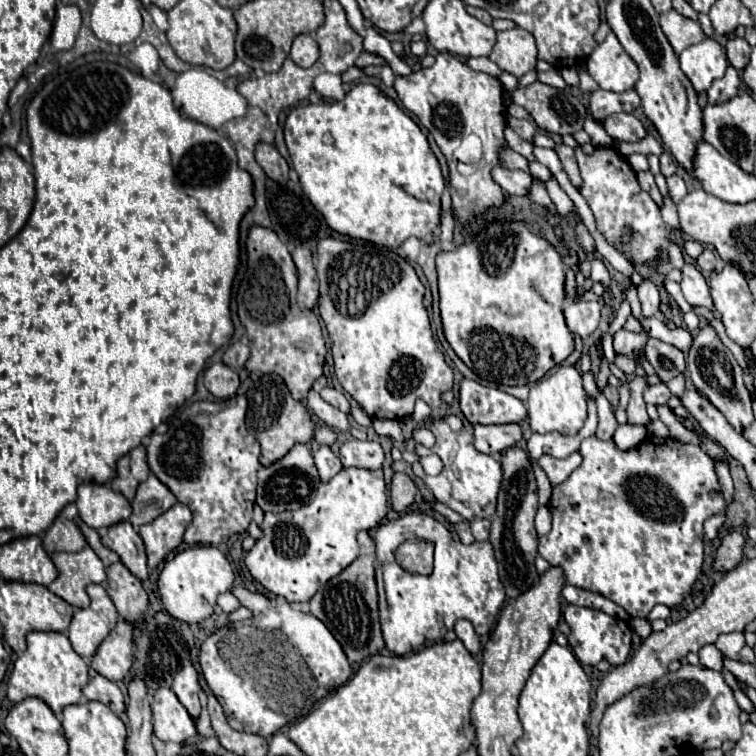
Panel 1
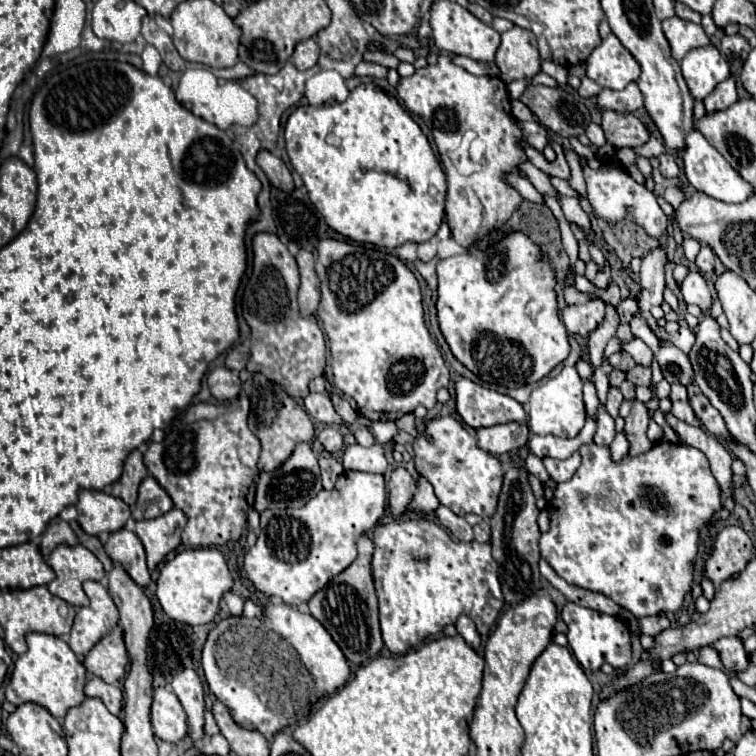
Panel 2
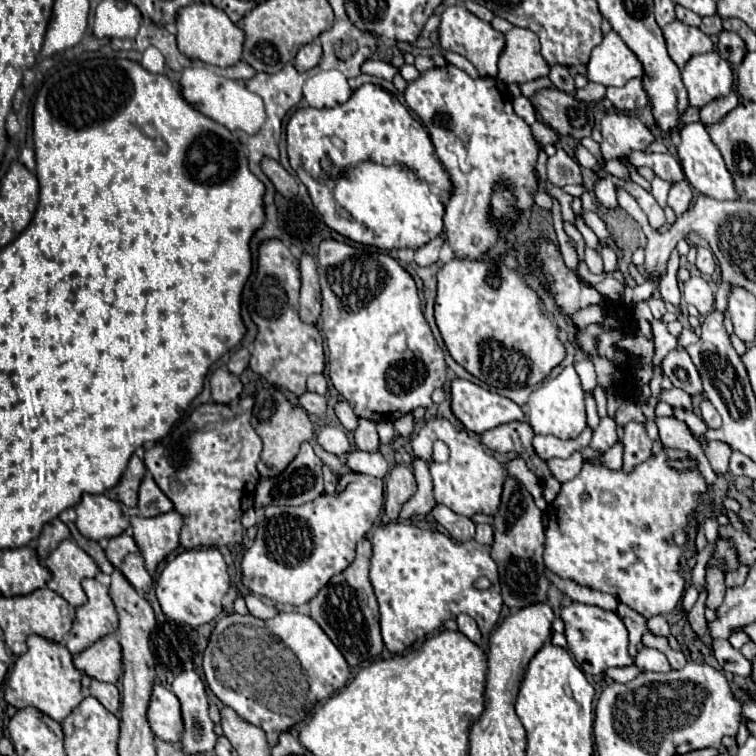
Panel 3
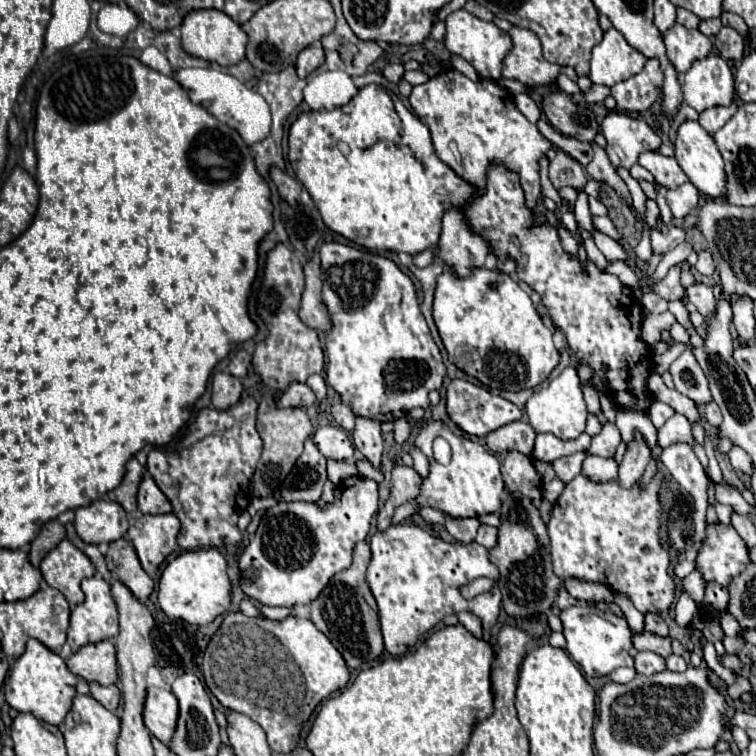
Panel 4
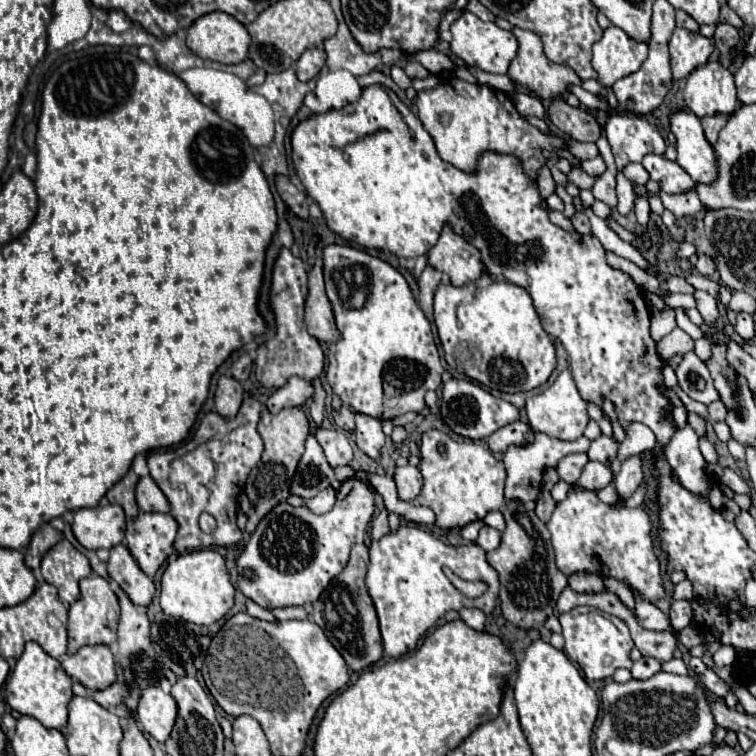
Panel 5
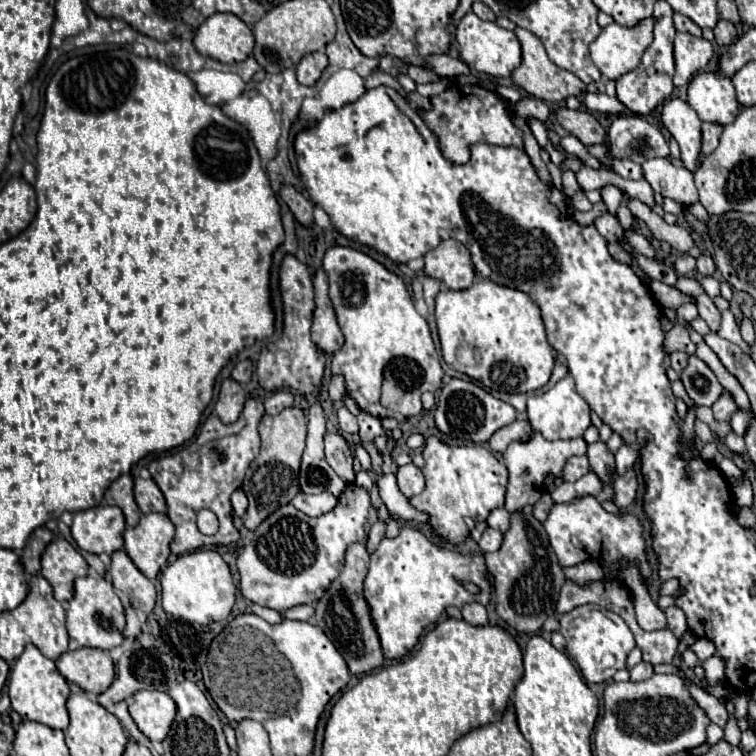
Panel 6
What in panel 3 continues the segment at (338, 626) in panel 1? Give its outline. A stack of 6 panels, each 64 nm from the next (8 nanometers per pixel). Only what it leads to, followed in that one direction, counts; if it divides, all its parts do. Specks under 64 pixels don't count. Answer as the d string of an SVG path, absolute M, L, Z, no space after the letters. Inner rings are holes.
M362 538L356 548L354 562L334 578L310 600L310 616L320 624L320 628L330 636L330 640L344 654L346 662L354 668L366 660L380 656L384 642L380 636L378 624L378 604L374 588L368 580L368 566L372 558L372 544L368 538Z

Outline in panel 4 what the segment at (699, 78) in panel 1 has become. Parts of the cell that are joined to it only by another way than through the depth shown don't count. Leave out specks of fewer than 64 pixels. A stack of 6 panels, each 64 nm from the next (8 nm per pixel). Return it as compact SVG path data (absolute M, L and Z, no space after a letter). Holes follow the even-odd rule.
M710 54L696 60L684 74L684 102L696 112L710 106L726 106L734 100L734 76L726 60Z

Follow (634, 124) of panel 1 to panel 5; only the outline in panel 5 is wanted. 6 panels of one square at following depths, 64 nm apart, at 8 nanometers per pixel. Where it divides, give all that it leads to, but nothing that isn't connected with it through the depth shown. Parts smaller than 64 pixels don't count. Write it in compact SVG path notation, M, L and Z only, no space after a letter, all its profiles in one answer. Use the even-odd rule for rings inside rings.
M610 114L604 124L618 174L630 162L642 162L646 154L664 154L666 144L660 132L640 116Z

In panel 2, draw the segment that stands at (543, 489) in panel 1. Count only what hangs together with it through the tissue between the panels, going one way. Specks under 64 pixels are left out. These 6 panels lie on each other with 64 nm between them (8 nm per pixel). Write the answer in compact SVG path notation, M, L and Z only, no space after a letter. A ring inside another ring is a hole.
M528 454L526 456L526 468L530 470L530 474L534 474L542 484L546 484L546 480L550 478L548 476L548 472L546 472L546 468L542 466L542 460L540 458L536 458L536 456L532 456L532 454Z

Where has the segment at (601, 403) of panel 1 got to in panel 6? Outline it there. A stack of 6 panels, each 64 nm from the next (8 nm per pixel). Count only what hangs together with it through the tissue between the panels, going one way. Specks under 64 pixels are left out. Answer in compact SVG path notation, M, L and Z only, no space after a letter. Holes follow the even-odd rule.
M598 440L594 444L588 446L588 460L590 460L590 466L592 470L604 480L604 482L610 482L610 472L614 468L614 454L608 450L608 444Z

